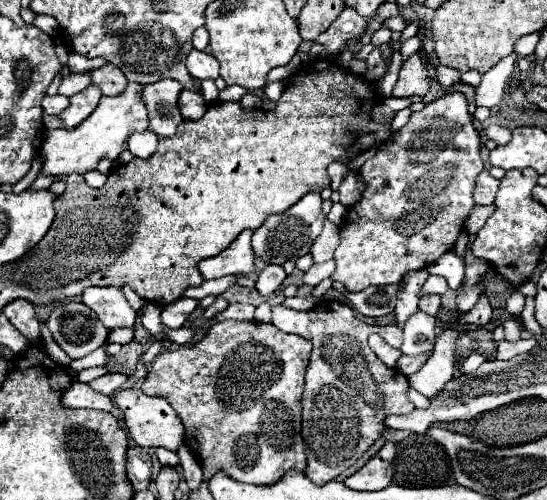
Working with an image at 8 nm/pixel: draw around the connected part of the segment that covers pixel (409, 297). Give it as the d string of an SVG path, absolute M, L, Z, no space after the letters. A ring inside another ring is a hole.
M416 270L416 272L408 272L400 284L398 284L398 302L396 302L396 318L400 322L400 326L404 328L404 320L408 320L410 314L416 314L418 312L418 292L420 292L420 286L426 282L428 278L428 272L426 270Z

